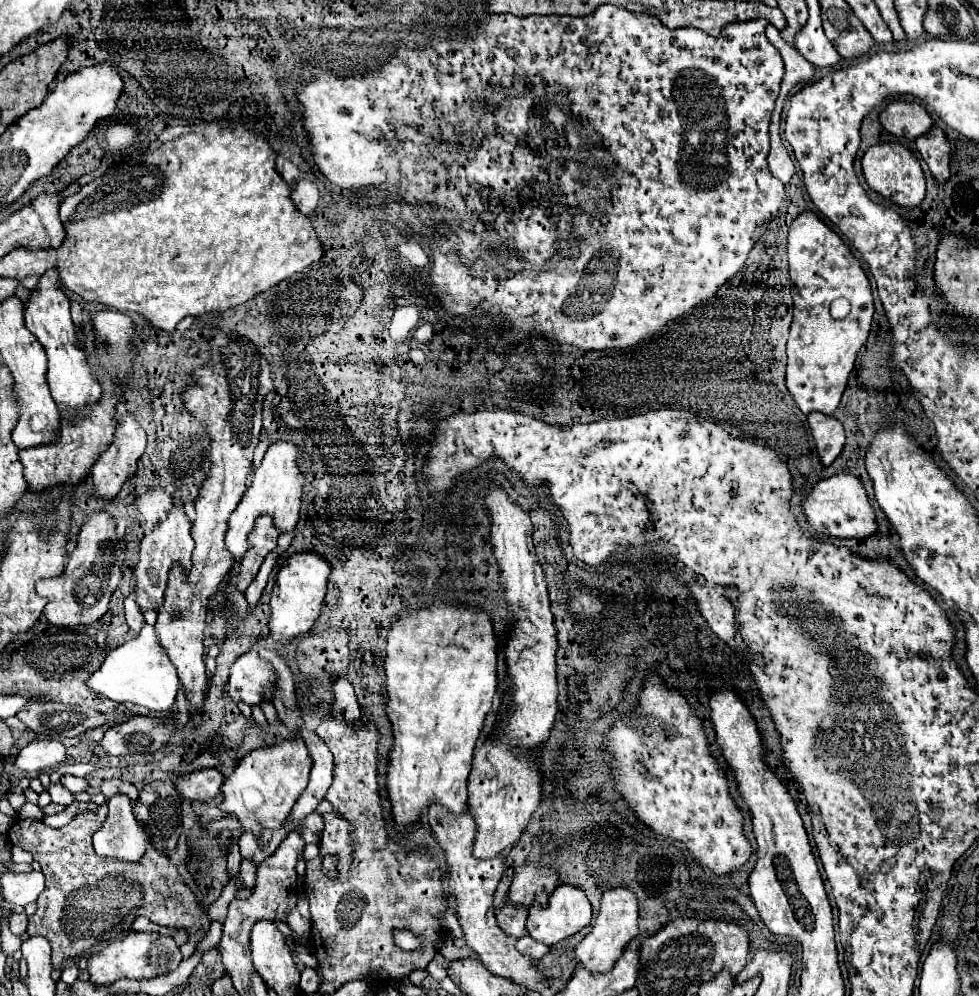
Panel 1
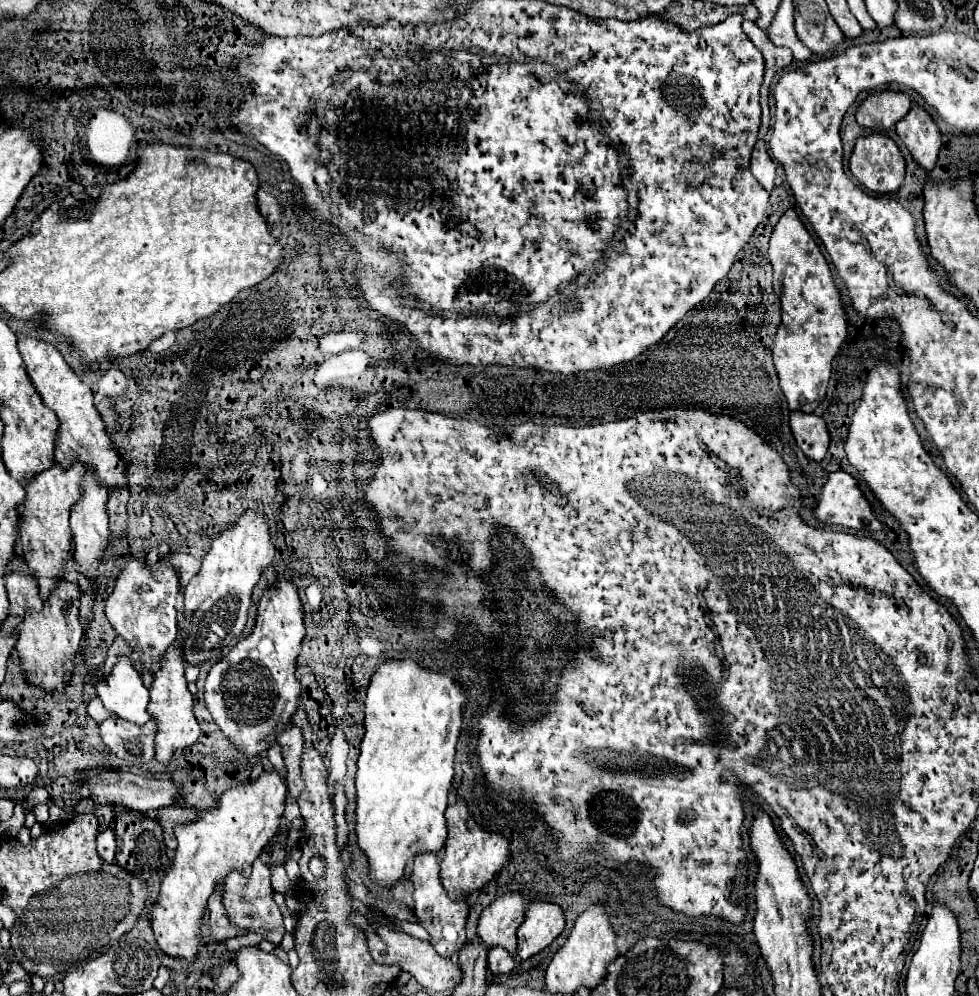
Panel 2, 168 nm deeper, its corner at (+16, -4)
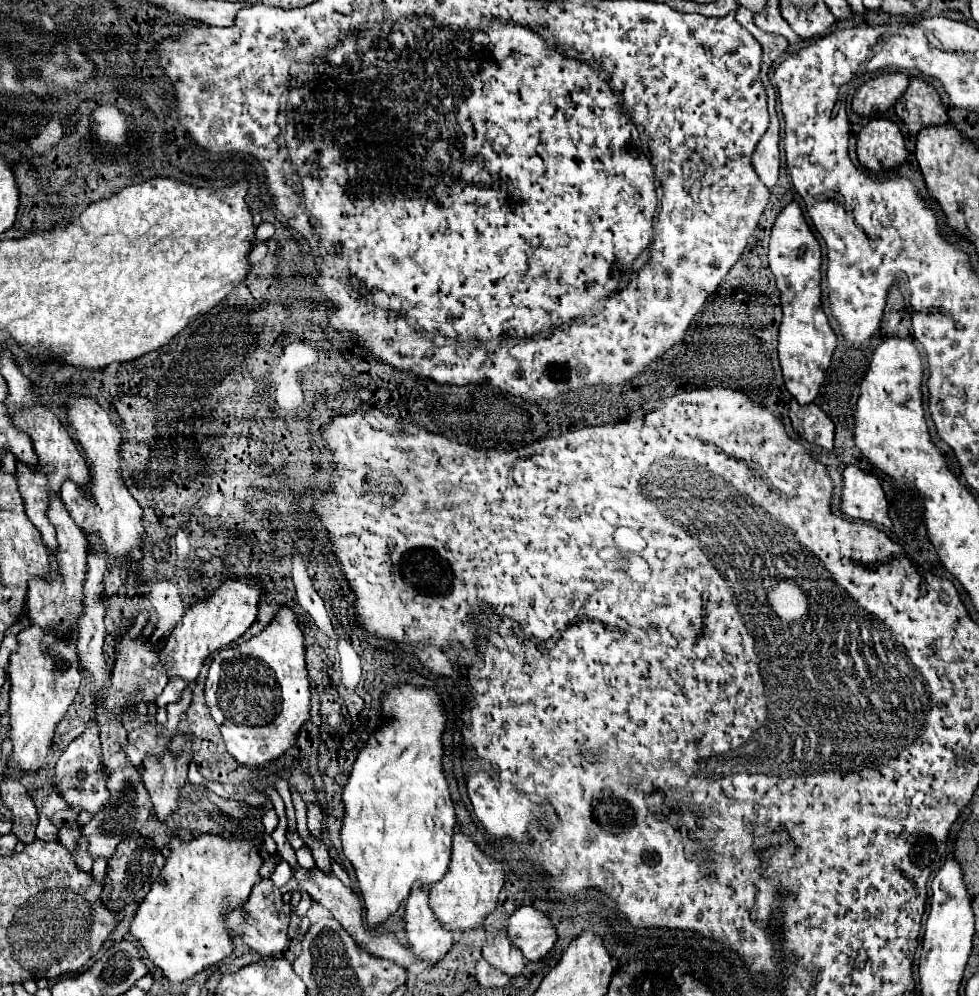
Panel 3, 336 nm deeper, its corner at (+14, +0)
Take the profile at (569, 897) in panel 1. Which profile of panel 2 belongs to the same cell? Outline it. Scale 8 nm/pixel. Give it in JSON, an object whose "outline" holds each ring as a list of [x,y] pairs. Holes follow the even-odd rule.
{"outline":[[[532,901],[524,913],[524,921],[516,931],[520,959],[546,949],[564,931],[564,913],[558,905]]]}

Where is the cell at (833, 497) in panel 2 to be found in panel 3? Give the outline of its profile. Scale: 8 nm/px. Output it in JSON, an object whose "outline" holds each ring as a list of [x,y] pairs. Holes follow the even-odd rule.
{"outline":[[[856,465],[844,469],[844,489],[840,497],[840,511],[850,519],[892,527],[888,519],[888,503],[878,479],[864,473]]]}

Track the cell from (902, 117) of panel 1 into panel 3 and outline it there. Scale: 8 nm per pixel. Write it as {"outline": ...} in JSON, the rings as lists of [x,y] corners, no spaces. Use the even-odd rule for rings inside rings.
{"outline":[[[880,73],[866,81],[852,99],[852,111],[862,117],[886,113],[908,89],[906,73]]]}

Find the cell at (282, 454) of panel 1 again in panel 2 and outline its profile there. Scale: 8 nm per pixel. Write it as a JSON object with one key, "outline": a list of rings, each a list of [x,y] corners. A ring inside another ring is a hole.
{"outline":[[[248,509],[240,519],[222,531],[214,541],[210,553],[204,557],[200,573],[184,589],[184,623],[180,623],[180,639],[184,643],[184,661],[198,665],[214,657],[222,657],[222,649],[236,641],[248,619],[252,591],[274,557],[268,523],[256,509]]]}

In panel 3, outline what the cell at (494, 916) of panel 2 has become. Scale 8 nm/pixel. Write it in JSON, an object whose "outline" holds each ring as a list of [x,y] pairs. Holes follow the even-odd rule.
{"outline":[[[498,929],[498,933],[492,937],[492,941],[486,941],[482,947],[482,957],[502,973],[510,977],[518,977],[526,965],[524,955],[520,953],[518,947],[512,945],[508,939],[506,929]]]}

